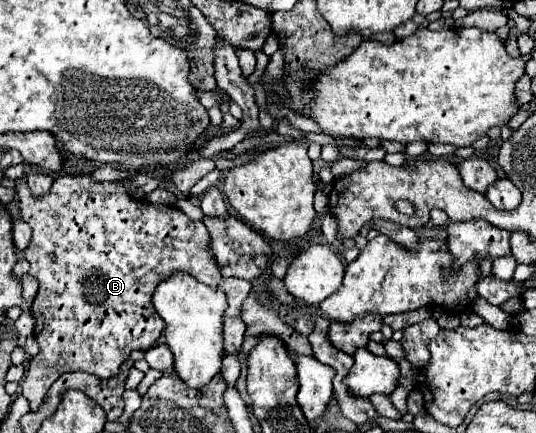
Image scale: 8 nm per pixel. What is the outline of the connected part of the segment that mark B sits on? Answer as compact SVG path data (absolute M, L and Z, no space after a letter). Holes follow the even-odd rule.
M62 175L50 187L50 193L34 197L24 179L16 179L16 193L22 207L22 219L32 227L32 243L24 251L30 263L28 275L38 281L38 293L30 307L36 329L34 337L40 353L32 359L22 383L22 395L36 411L50 385L68 371L84 371L96 377L112 377L134 349L150 349L162 329L164 319L152 307L156 285L172 271L186 271L194 279L218 287L222 275L208 253L210 235L202 221L192 221L176 205L154 205L146 199L134 199L122 183L96 183L90 175ZM50 253L54 259L50 261Z

